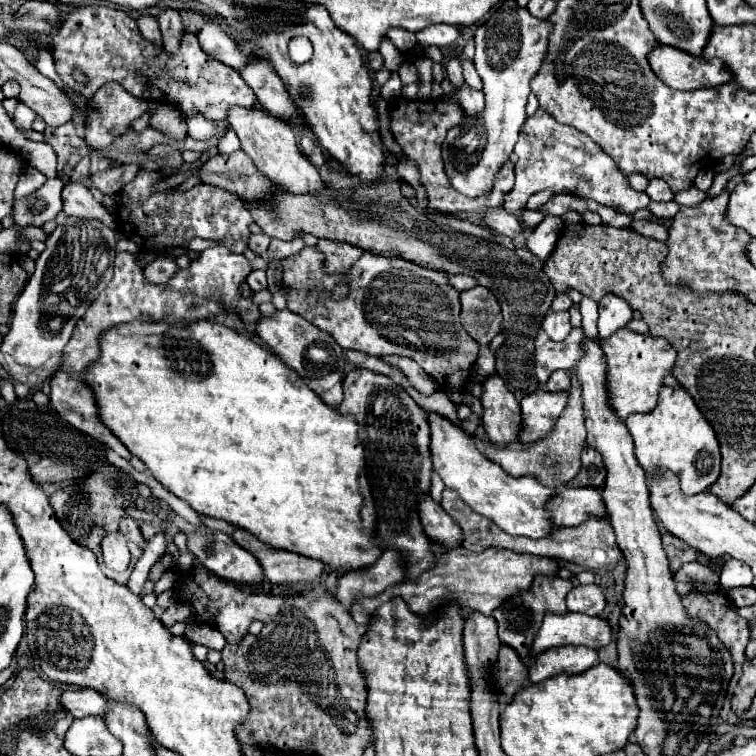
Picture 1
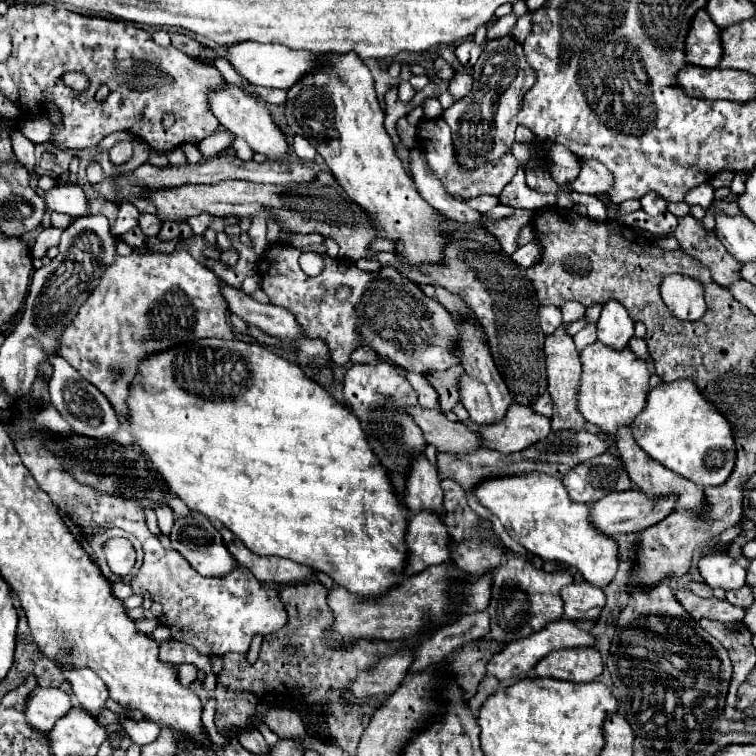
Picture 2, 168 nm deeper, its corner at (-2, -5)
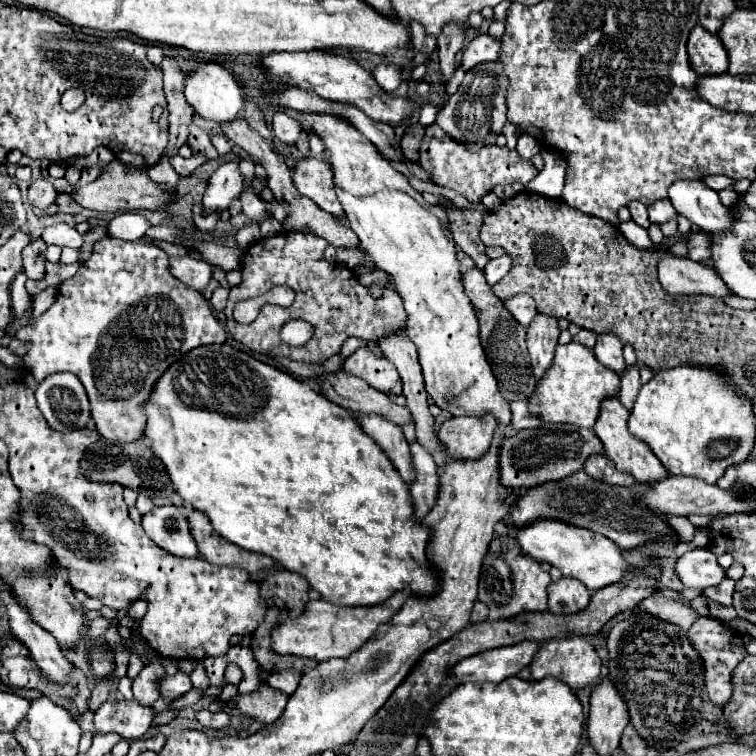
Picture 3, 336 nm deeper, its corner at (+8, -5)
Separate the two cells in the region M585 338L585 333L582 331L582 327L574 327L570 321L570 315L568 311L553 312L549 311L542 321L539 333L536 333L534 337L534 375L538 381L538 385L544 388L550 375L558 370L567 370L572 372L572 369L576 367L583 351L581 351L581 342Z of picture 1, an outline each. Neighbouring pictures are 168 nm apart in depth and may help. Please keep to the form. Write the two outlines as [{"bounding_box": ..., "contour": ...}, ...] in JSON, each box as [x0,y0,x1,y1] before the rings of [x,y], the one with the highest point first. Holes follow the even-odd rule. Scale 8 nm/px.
[{"bounding_box":[541,311,573,342],"contour":[[[549,311],[542,321],[541,328],[554,342],[563,342],[570,335],[573,326],[568,311]]]},{"bounding_box":[534,327,585,388],"contour":[[[574,327],[563,342],[554,342],[542,328],[534,337],[534,375],[538,385],[544,388],[550,375],[558,370],[572,372],[583,351],[581,342],[585,338],[582,327]]]}]

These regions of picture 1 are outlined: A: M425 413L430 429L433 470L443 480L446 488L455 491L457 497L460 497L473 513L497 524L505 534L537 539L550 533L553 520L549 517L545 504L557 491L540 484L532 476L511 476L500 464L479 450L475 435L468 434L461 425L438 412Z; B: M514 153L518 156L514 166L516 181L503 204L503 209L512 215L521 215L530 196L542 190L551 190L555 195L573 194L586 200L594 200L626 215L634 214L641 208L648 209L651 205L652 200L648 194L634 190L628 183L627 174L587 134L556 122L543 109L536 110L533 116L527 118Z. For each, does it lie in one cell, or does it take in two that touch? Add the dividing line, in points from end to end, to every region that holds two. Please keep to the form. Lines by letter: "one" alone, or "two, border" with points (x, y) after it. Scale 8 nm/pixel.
A: one
B: one

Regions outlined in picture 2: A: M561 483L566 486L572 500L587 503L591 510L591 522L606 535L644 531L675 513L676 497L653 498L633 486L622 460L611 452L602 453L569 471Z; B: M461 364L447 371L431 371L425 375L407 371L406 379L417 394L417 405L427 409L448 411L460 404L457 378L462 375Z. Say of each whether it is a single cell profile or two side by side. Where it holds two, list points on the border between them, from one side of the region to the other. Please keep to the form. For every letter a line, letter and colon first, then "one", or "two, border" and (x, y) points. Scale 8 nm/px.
A: two, border (633, 487), (606, 494), (590, 506)
B: two, border (425, 375), (429, 385), (435, 391), (437, 403), (441, 409)

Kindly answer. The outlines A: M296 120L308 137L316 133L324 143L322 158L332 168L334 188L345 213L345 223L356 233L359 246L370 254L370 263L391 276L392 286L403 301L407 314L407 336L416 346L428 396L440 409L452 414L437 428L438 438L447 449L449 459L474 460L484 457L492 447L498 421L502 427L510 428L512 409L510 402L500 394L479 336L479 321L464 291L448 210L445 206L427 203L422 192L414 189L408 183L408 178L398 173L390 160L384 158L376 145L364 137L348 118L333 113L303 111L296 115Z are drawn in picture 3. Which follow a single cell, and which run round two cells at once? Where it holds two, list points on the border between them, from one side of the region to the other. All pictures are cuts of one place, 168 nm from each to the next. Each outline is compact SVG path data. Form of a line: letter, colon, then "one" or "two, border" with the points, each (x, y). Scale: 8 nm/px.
A: two, border (452, 416), (481, 416), (491, 413), (498, 420)

